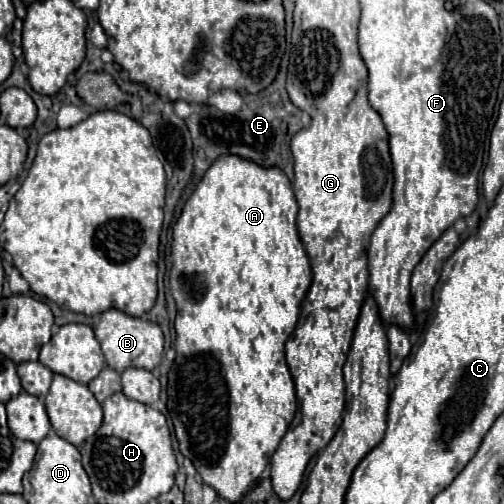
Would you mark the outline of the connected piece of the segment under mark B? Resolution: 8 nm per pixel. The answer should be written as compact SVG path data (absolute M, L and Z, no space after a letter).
M109 309L105 313L101 313L101 321L95 329L95 337L103 349L107 367L115 369L115 371L125 371L129 367L139 367L139 369L147 369L153 371L163 357L163 333L159 329L159 325L151 323L151 321L143 321L131 315L121 313L119 309Z

